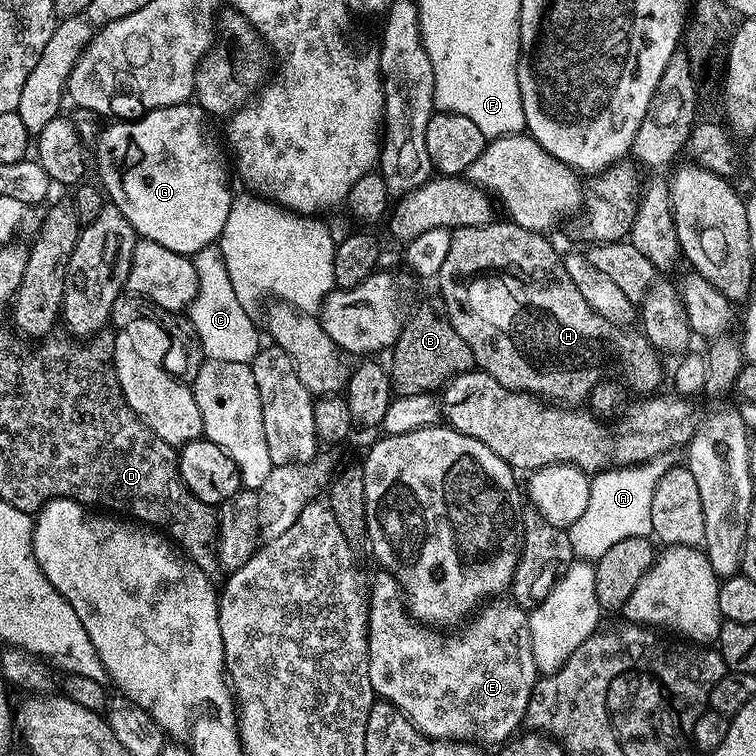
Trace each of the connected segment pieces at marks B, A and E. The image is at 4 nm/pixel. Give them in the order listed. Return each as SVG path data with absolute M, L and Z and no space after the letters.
M439 298L428 300L425 304L417 303L413 307L407 322L404 323L404 329L400 331L400 337L390 349L390 355L392 386L402 396L435 393L443 389L453 377L476 368L476 359L470 346L466 346L466 338L462 338L462 334L454 330L446 314L444 301Z
M675 451L664 452L642 464L612 466L595 473L591 477L590 502L582 518L578 518L578 522L567 529L573 553L585 561L595 562L606 554L606 550L610 550L610 546L622 542L622 538L651 537L650 506L654 502L654 490L662 474L677 467L676 456Z
M383 570L377 573L371 577L368 597L368 661L373 693L381 701L395 706L422 735L432 740L455 740L477 746L503 745L517 731L515 728L525 723L526 706L538 679L528 612L511 599L496 598L485 603L461 632L443 636L435 632L440 630L413 615L404 590L392 573Z

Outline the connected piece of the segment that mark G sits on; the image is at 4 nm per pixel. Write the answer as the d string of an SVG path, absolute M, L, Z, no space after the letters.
M195 102L149 109L142 115L129 124L112 124L99 133L94 143L95 179L141 239L158 242L174 253L194 256L219 239L234 199L220 142L207 112Z

